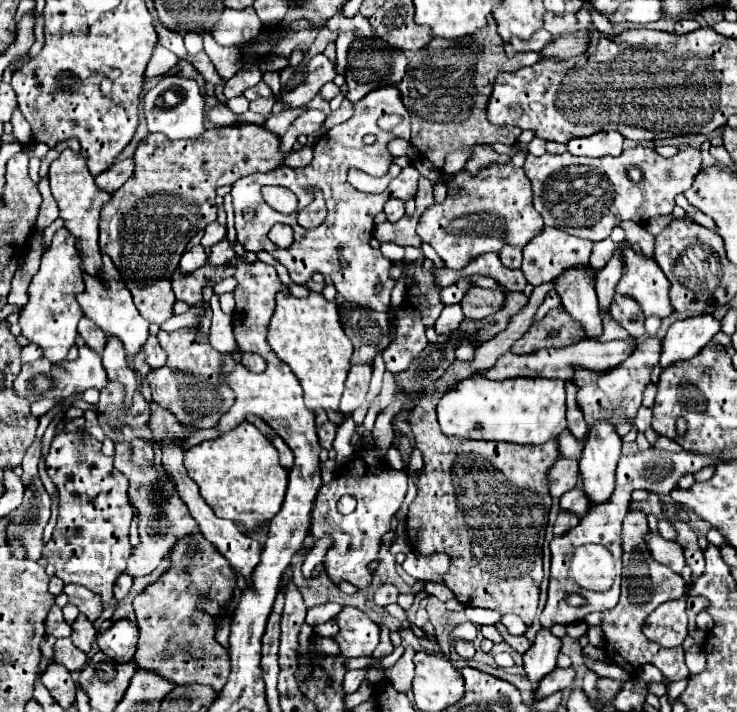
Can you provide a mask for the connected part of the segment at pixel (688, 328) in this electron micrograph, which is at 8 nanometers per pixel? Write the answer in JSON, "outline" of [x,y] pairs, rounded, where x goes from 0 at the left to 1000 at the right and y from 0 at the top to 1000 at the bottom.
{"outline":[[[963,441],[915,452],[898,478],[896,517],[901,520],[920,506],[936,506],[947,500],[947,494],[966,478],[974,463],[977,452]]]}

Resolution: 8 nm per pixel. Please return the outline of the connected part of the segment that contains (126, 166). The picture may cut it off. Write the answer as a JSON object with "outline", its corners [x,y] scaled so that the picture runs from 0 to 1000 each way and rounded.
{"outline":[[[179,222],[166,225],[166,228],[155,228],[144,242],[133,244],[133,247],[128,250],[128,256],[130,256],[130,261],[133,261],[136,267],[152,272],[152,270],[157,270],[157,267],[179,247],[179,239],[182,239]]]}

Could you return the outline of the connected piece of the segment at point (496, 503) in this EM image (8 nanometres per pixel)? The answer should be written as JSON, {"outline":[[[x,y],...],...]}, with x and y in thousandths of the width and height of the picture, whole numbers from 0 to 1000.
{"outline":[[[573,562],[556,584],[564,629],[570,629],[575,640],[575,657],[567,671],[567,697],[556,708],[551,733],[556,767],[570,778],[605,775],[613,784],[602,820],[616,831],[621,846],[630,851],[676,857],[678,862],[700,862],[714,879],[719,879],[730,854],[738,753],[714,753],[714,747],[703,747],[703,742],[714,742],[725,725],[744,725],[749,699],[744,694],[741,663],[760,640],[757,624],[749,618],[746,624],[714,629],[706,624],[611,615],[594,601],[594,590],[589,584],[592,567],[594,562]]]}

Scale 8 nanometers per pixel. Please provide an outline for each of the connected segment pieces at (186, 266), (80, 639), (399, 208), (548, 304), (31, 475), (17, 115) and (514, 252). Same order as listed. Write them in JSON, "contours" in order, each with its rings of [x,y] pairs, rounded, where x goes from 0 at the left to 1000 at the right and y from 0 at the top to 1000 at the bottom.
{"contours":[[[[271,343],[258,348],[258,351],[252,351],[247,357],[247,365],[244,365],[247,382],[263,382],[266,376],[271,376],[277,371],[280,371],[280,357],[277,357],[277,348]]],[[[106,862],[106,868],[98,876],[98,902],[100,902],[100,907],[106,907],[111,916],[119,916],[125,910],[128,893],[130,893],[130,885],[128,885],[125,874],[114,862]]],[[[526,281],[521,289],[526,312],[540,312],[548,303],[548,284],[545,281]]],[[[746,407],[744,413],[741,413],[741,421],[738,421],[738,427],[730,433],[726,444],[725,452],[735,448],[749,433],[757,433],[760,430],[760,416],[757,416],[757,410],[752,410],[752,407]]],[[[49,617],[45,624],[38,629],[33,640],[33,649],[30,649],[30,677],[33,681],[41,680],[41,677],[53,669],[52,652],[56,643],[57,618]]],[[[22,152],[19,157],[16,157],[16,177],[19,177],[19,183],[16,183],[16,188],[22,191],[22,197],[24,199],[30,199],[30,202],[35,202],[35,199],[41,199],[43,197],[43,183],[41,183],[41,177],[38,177],[38,171],[35,171],[35,166],[30,163],[30,157]]],[[[687,346],[687,348],[681,348],[681,354],[676,354],[676,360],[678,360],[681,371],[689,376],[706,376],[706,371],[708,371],[708,348]]]]}

